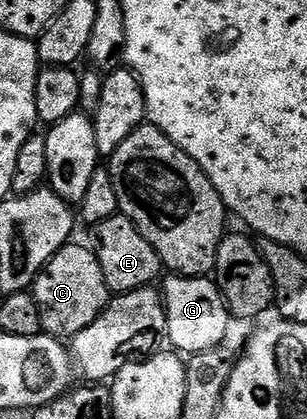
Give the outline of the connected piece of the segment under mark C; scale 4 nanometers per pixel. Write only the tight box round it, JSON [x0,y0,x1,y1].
[30,244,110,340]

